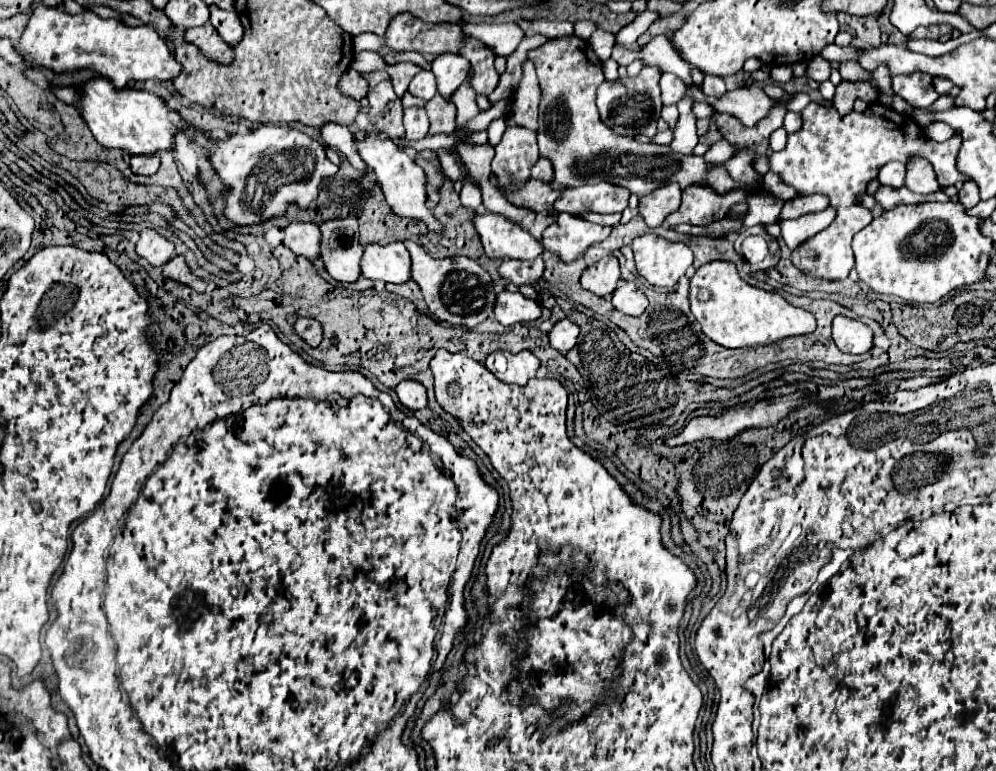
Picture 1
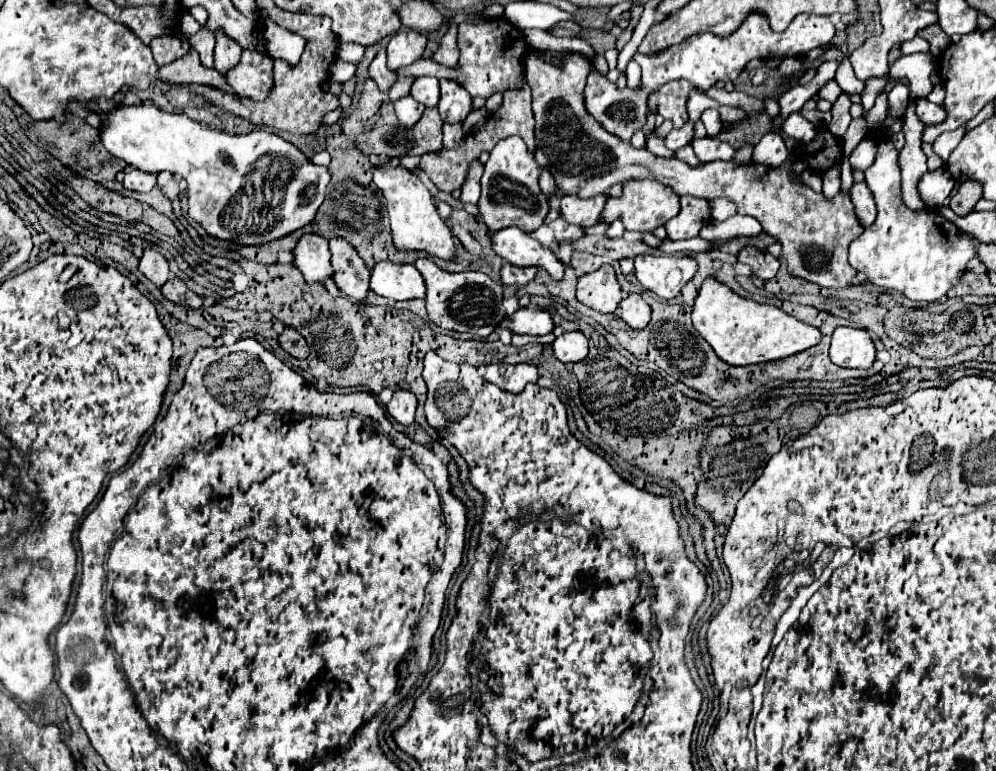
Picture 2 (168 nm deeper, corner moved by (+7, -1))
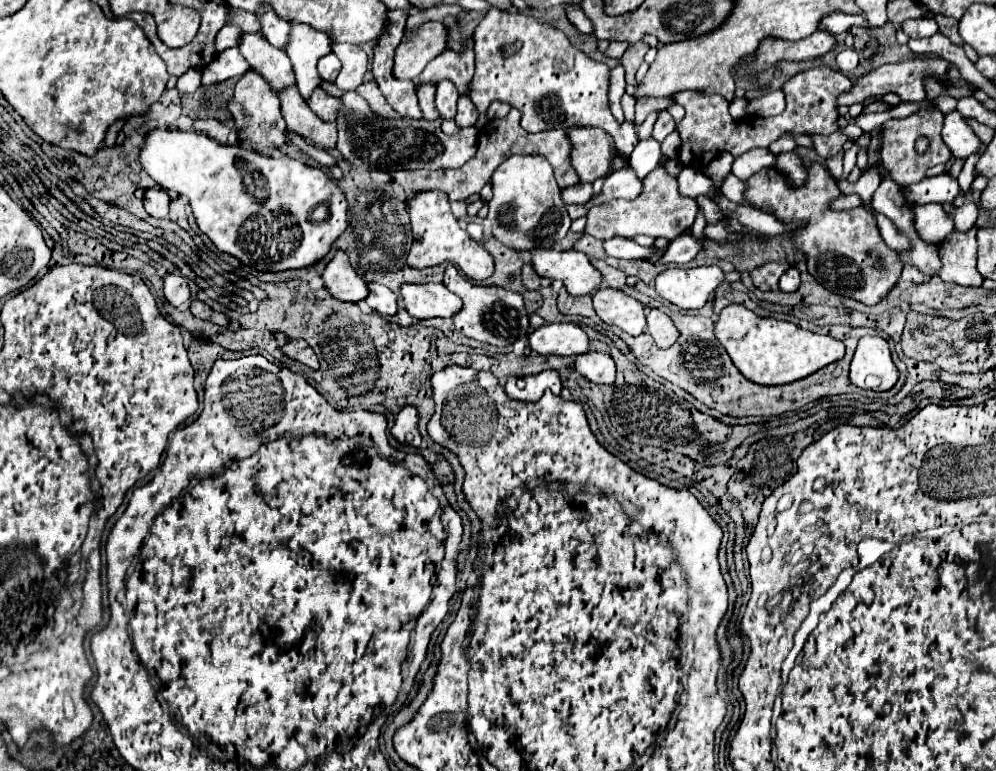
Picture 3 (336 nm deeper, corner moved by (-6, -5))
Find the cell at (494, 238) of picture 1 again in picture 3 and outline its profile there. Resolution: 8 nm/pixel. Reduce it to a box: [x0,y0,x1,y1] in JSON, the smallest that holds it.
[532,249,602,297]

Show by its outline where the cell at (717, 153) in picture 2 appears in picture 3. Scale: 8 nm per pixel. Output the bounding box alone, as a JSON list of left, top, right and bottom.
[732,149,774,181]

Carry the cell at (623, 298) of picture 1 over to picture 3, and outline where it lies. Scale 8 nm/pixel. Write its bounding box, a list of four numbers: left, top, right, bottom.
[646,309,680,349]

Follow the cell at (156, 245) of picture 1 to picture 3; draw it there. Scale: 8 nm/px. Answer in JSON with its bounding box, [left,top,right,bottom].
[164,273,190,307]

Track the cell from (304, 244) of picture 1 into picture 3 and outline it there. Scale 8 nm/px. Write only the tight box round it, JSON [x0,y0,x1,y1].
[322,251,368,303]

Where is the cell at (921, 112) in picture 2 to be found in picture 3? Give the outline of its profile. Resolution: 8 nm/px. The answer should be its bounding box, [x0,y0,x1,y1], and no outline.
[942,111,980,159]

